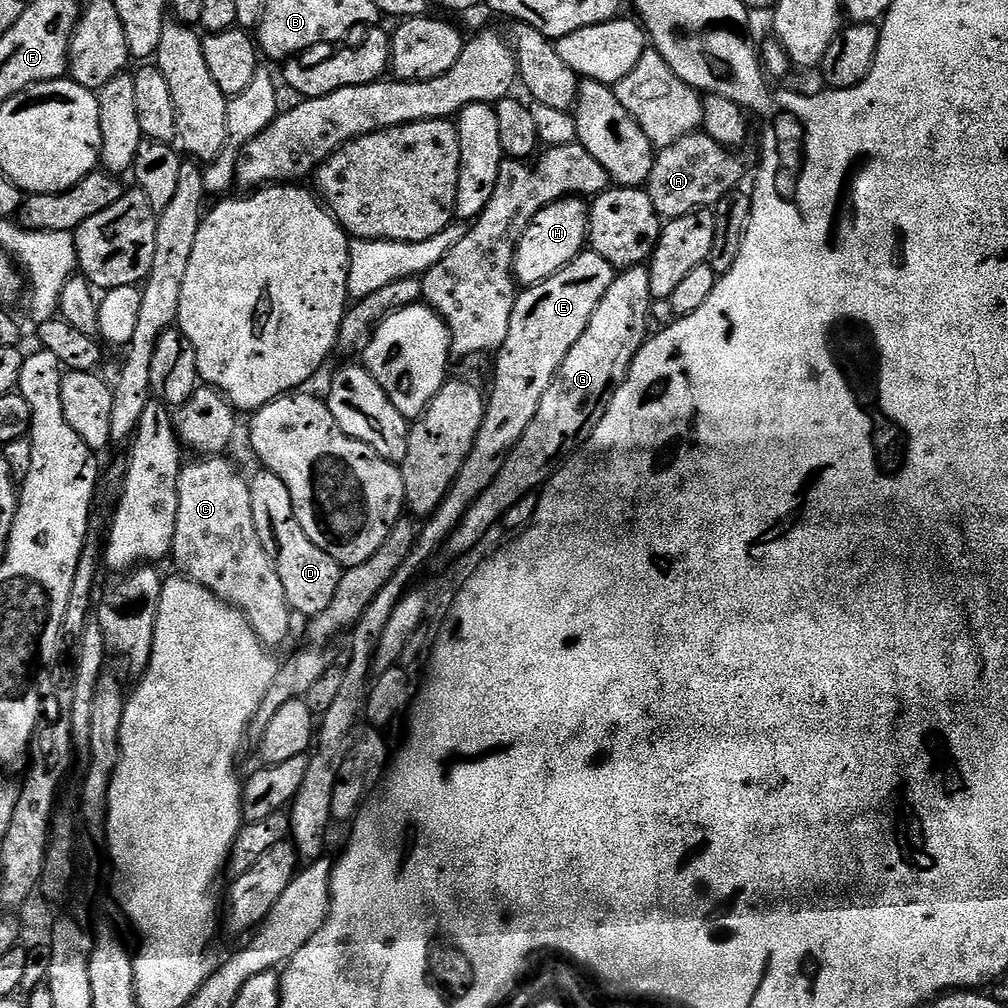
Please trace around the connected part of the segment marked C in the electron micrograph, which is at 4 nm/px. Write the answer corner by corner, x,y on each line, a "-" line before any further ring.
208,454
203,458
192,458
180,469
178,478
178,518
174,522
174,538
170,560
176,563
179,575
201,584
224,600
230,607
237,608
252,628
260,643
265,646
280,644
292,628
293,613
286,602
286,590
282,590
282,578
274,570
272,560
262,550
258,534
254,530
254,514
250,514
250,490
248,480
234,465
220,454

